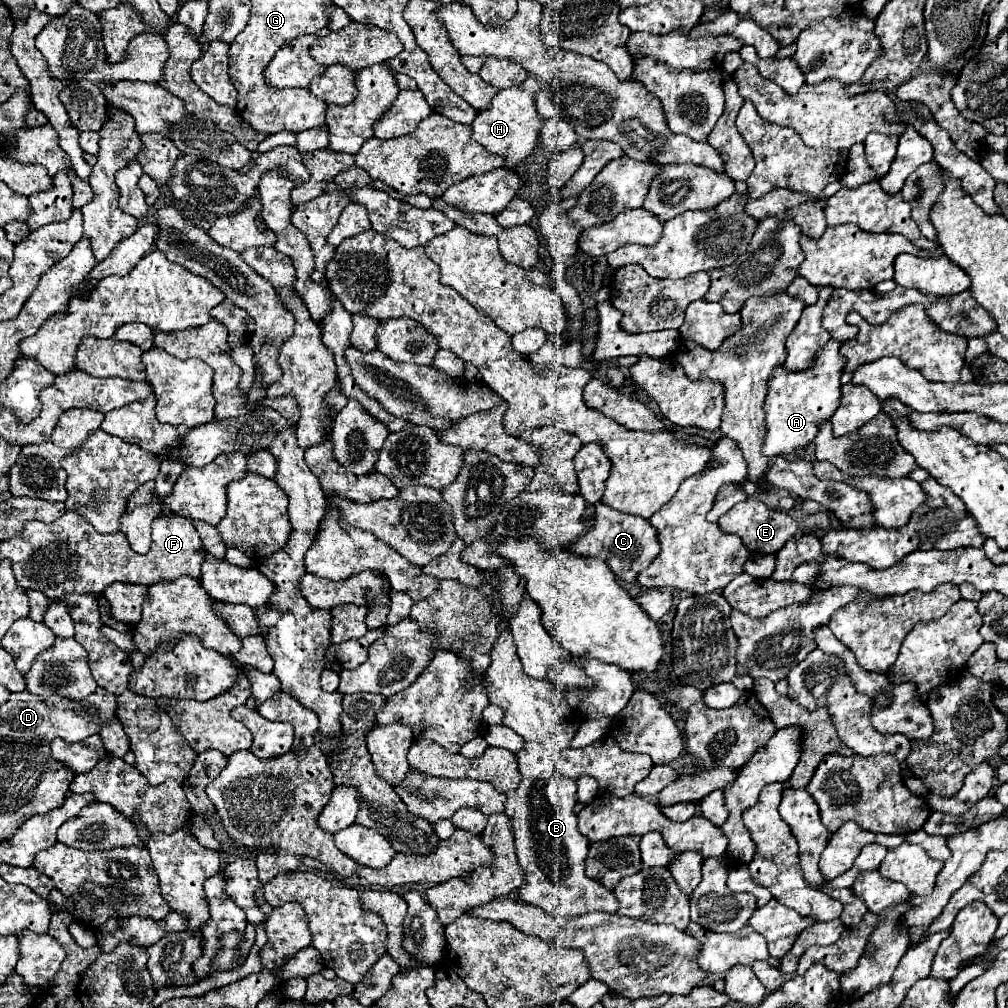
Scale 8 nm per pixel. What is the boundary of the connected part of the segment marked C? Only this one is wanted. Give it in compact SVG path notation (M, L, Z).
M596 502L592 530L580 536L570 550L578 556L592 556L592 558L604 560L622 582L630 584L636 580L636 576L642 570L646 570L652 564L654 558L658 558L660 542L658 542L658 532L652 528L652 524L646 518L622 514L604 502Z

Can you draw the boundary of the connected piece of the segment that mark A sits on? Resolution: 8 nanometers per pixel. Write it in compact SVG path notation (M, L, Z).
M828 340L826 348L818 352L818 364L810 372L786 372L784 366L774 372L768 384L766 396L766 418L764 418L764 456L788 456L794 448L806 446L818 434L818 424L830 420L840 400L840 376L842 376L842 354L838 352L838 340Z

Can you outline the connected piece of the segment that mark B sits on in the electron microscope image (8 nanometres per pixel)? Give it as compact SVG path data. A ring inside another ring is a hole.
M502 624L500 638L490 654L492 664L484 674L488 700L504 710L502 724L526 740L526 748L516 754L522 782L514 792L506 794L504 808L516 842L516 856L526 874L526 884L518 888L516 894L522 902L534 904L550 916L578 916L598 910L614 914L618 902L612 890L584 874L584 858L590 840L578 832L578 818L572 810L578 800L576 782L556 770L556 760L562 748L570 746L580 722L552 682L536 680L522 672L508 624Z

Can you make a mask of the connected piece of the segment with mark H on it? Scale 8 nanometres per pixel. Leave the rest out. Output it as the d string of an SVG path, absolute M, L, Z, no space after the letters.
M530 76L516 86L510 86L506 90L498 90L496 96L490 100L490 106L482 112L478 112L478 116L472 122L472 138L476 142L480 142L488 154L496 154L504 158L504 166L506 170L514 170L520 162L524 162L532 150L538 146L538 136L540 136L540 128L544 126L544 118L536 112L536 94L540 92L538 84L540 80Z

